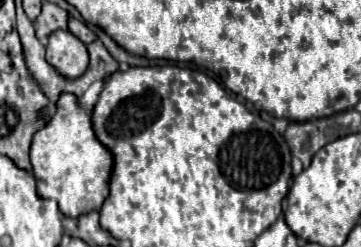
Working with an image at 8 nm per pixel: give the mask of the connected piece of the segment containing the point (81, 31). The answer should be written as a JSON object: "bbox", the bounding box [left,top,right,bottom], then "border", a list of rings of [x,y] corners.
{"bbox":[68,18,96,44],"border":[[[70,18],[68,30],[70,30],[74,36],[78,36],[84,44],[90,44],[90,42],[96,40],[96,34],[94,34],[84,22],[80,22],[80,20],[76,20],[76,18]]]}

